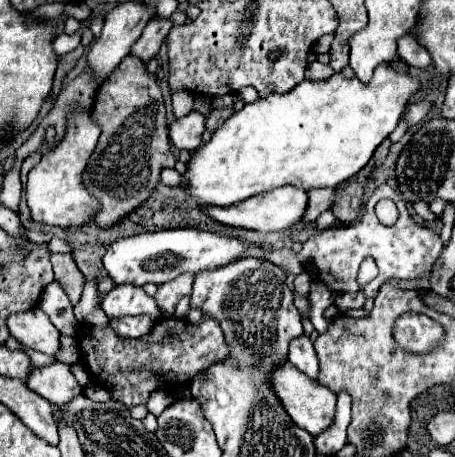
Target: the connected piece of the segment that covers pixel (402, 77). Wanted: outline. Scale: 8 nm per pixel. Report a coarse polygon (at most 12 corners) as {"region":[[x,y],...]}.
{"region":[[380,64],[244,104],[180,188],[226,208],[338,186],[418,80]]}

